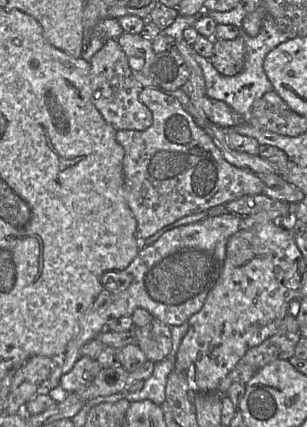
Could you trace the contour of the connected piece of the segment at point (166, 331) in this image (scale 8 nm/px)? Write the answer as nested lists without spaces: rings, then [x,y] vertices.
[[[157,319],[141,328],[133,328],[135,343],[147,361],[157,363],[166,358],[172,347],[170,327]]]

